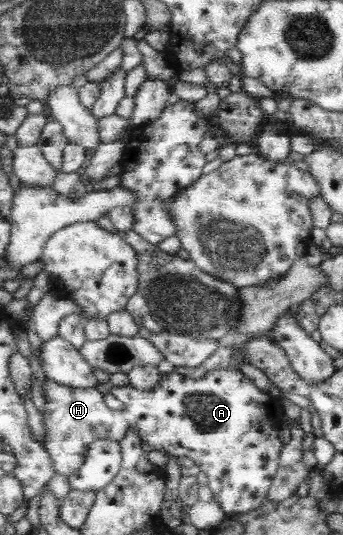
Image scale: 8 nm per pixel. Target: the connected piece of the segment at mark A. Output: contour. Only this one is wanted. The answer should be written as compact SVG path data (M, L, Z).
M216 368L214 371L209 371L202 379L194 379L181 373L169 372L161 373L161 380L151 390L139 390L130 384L123 386L112 386L109 391L118 400L123 402L126 414L132 419L136 425L139 433L139 437L142 441L146 442L152 449L158 449L165 451L166 453L175 456L180 459L182 457L188 457L195 462L195 465L205 473L208 477L208 485L212 488L216 501L222 506L222 509L227 514L233 514L236 512L248 512L258 509L268 499L267 493L271 490L275 475L280 469L280 456L282 453L282 447L284 443L280 441L280 421L278 419L270 419L270 409L274 407L274 401L272 401L272 395L260 391L252 379L244 376L238 369L228 368Z

